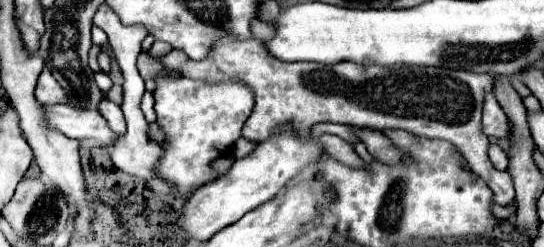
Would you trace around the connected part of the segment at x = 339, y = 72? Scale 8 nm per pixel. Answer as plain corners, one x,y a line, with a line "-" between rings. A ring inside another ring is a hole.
222,37
218,39
208,57
204,61
194,61
190,59
184,51
172,51
164,57
158,57
160,65
168,71
178,71
184,77
190,79
200,79
200,81
224,81
228,77
238,77
244,83
248,83
256,95
254,109
242,129
242,137
254,143
262,143
272,137
274,129
290,125
296,131
308,131
310,125
320,123
320,121
330,121
330,123
344,123
344,125
356,125
356,127
370,127
370,129
406,129
410,133
416,133
420,137
428,139
444,139
452,141
458,151
466,157
470,169
480,175
486,185
492,189
492,200
499,205
511,204
515,200
514,181
508,171
498,171
494,165
488,161
488,139
482,133
482,103
484,95
492,91
490,75
478,75
478,73
468,73
468,71
458,71
458,69
440,69
440,67
418,67
418,65
356,65
356,63
340,63
340,65
328,65
320,69
310,69
308,63
284,63
278,61
276,57
268,55
264,49
264,43
256,39
246,39
246,41
236,41
232,37

